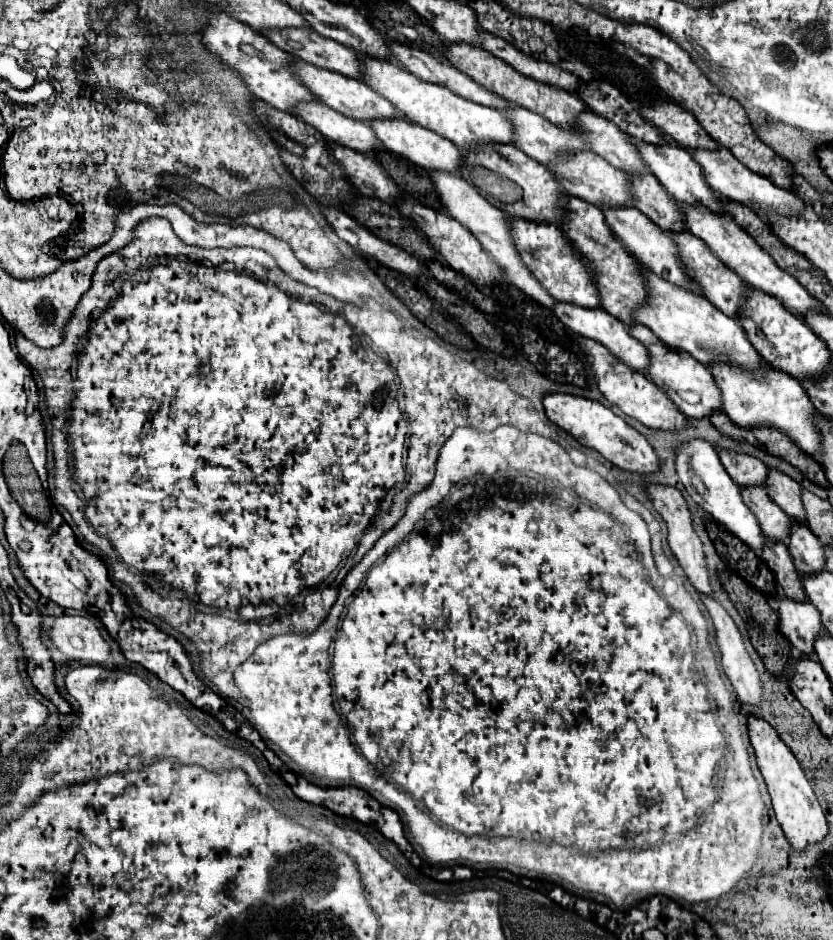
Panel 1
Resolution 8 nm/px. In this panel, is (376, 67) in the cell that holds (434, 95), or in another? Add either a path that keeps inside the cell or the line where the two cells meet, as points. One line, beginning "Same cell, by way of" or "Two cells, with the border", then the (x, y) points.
Same cell, by way of (410, 95), (382, 77)

